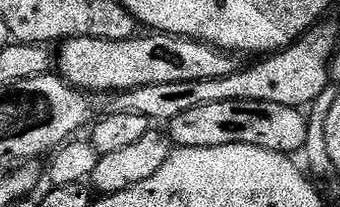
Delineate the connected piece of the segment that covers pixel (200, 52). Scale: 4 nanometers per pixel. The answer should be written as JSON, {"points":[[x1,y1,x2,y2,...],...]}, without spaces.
{"points":[[152,32,149,38,137,36,130,40,94,40,93,38,69,38,58,50,58,74,64,81,97,96,115,94,121,90,137,90,150,84,182,84,183,82,201,82,202,80,218,80,230,76,238,68,235,53,219,50,216,46,207,46,204,42,196,42,192,38,179,38,176,34]]}

